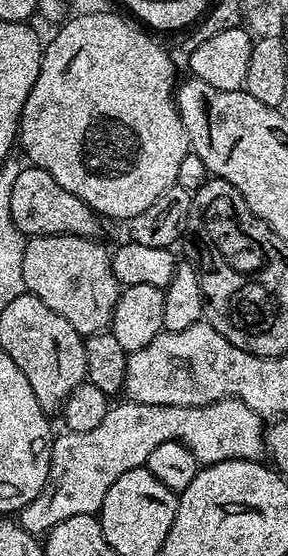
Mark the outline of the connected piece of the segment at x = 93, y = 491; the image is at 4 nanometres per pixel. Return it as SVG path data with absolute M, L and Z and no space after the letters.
M226 397L211 405L192 405L190 407L172 407L171 405L141 405L135 401L123 400L123 405L111 404L107 408L104 420L92 427L92 431L69 431L55 436L52 455L50 456L50 474L44 483L44 491L28 503L28 507L19 509L16 514L18 524L24 527L24 531L35 535L45 535L50 532L56 523L64 523L64 519L72 519L72 515L97 514L104 503L104 495L120 475L128 467L145 466L148 455L152 455L155 447L160 443L178 441L198 460L199 466L220 463L228 459L245 459L245 461L257 461L264 453L264 421L252 407L248 407L242 401L234 397Z

